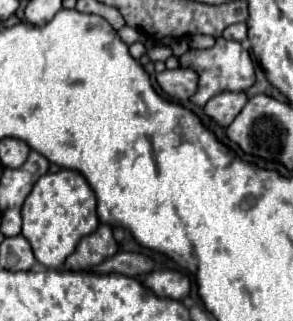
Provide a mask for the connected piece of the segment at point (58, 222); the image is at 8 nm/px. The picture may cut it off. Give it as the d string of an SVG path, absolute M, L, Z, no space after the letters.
M58 170L56 174L46 174L46 176L38 178L38 182L34 184L26 202L22 204L22 236L30 242L36 260L46 268L54 268L54 270L64 268L64 262L74 252L78 240L82 236L88 236L90 232L94 232L98 226L100 226L100 220L96 216L94 192L86 184L84 176L74 170Z

